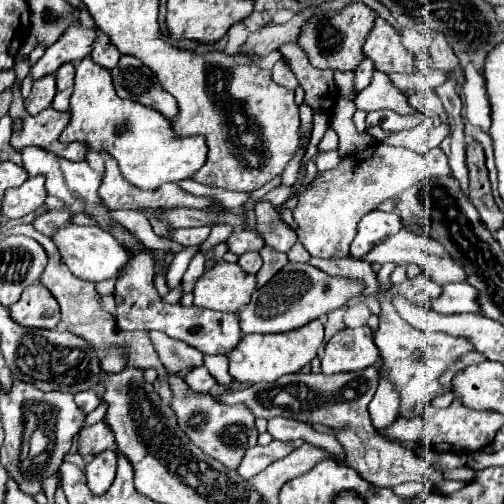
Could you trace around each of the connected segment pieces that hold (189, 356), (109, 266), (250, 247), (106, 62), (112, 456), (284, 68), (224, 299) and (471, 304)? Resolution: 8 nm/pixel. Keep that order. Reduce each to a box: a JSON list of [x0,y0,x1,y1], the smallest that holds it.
[[150,331,204,373],[52,223,130,283],[226,229,264,255],[90,33,120,69],[86,451,116,495],[272,59,299,91],[194,263,256,313],[426,283,478,313]]

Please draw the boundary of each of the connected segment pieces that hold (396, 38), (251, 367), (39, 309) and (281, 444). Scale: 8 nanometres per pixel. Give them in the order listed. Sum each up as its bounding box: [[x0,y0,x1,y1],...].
[[364,19,414,73],[228,319,324,385],[10,285,60,329],[236,441,304,479]]

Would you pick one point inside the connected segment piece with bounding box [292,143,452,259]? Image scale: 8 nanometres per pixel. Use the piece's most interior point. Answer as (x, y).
(328, 211)

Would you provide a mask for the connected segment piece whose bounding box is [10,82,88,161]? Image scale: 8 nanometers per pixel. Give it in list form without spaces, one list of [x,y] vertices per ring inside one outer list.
[[[16,82],[11,89],[14,99],[10,107],[12,121],[20,121],[22,127],[12,133],[10,145],[20,153],[24,147],[42,147],[44,151],[52,151],[58,157],[64,157],[68,161],[82,161],[88,153],[88,149],[82,143],[70,143],[62,145],[58,141],[62,129],[68,125],[68,113],[60,113],[49,107],[39,114],[32,116],[26,113],[22,105],[21,87]]]

